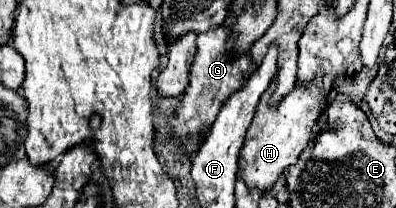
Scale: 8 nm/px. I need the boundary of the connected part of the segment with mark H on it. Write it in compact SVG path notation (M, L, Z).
M316 75L310 83L298 83L294 87L294 91L290 91L278 105L270 105L270 99L272 99L272 93L274 93L274 83L276 83L276 79L270 83L268 91L262 95L262 99L258 103L258 109L256 109L256 115L252 119L252 125L248 127L244 147L240 149L240 173L242 173L242 179L246 183L250 183L248 187L258 187L260 191L270 189L274 185L274 181L278 179L278 175L286 167L290 167L290 165L294 165L298 161L300 151L308 145L312 135L318 133L318 127L320 127L318 121L322 117L322 105L326 103L326 97L328 97L328 91L322 85L322 75Z

